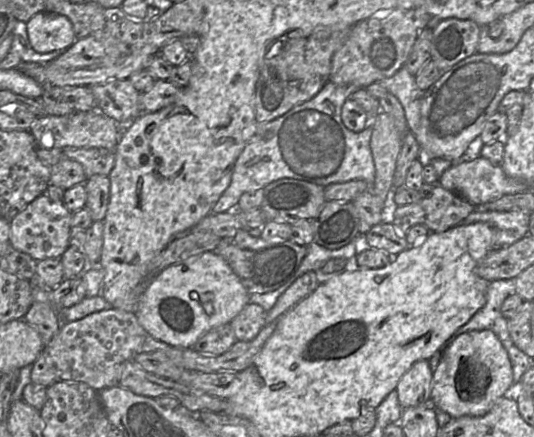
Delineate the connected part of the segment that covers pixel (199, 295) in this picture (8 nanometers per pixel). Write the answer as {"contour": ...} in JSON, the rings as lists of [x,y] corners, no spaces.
{"contour":[[[204,252],[168,266],[140,296],[134,314],[156,340],[192,348],[209,330],[229,324],[249,303],[250,294],[228,263],[214,252]]]}

